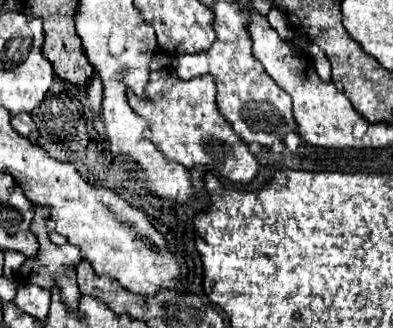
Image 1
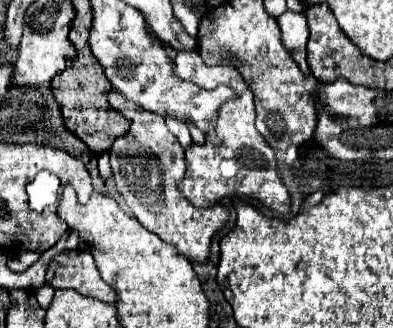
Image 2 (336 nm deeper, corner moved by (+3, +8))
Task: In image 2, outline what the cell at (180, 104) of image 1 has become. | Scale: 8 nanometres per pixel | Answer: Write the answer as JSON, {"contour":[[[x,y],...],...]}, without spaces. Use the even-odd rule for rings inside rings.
{"contour":[[[184,50],[178,52],[174,58],[174,72],[182,80],[194,82],[206,90],[216,88],[220,84],[232,88],[236,92],[236,100],[228,100],[220,106],[216,116],[216,128],[206,134],[204,144],[192,142],[186,150],[186,174],[180,180],[180,192],[196,204],[196,206],[212,206],[220,202],[224,196],[246,196],[260,200],[264,206],[288,212],[290,210],[290,196],[286,186],[282,184],[276,168],[274,150],[268,148],[264,138],[258,134],[254,126],[254,96],[250,88],[244,84],[244,78],[232,66],[206,66],[200,58],[198,50]]]}

